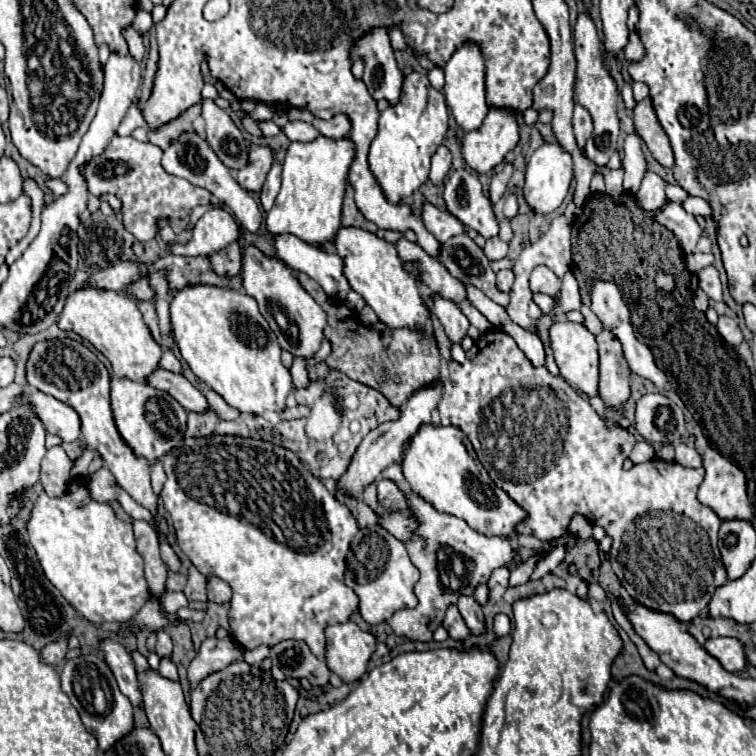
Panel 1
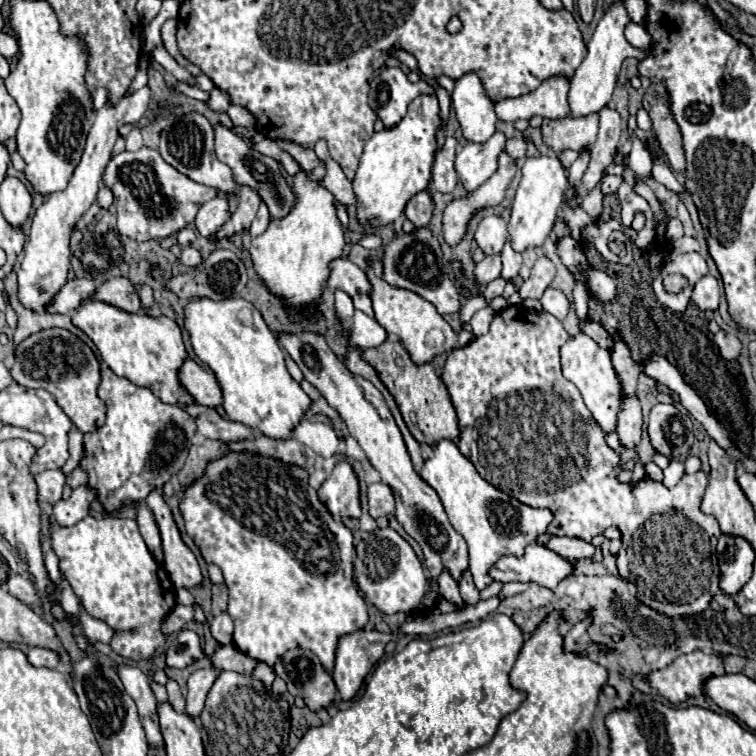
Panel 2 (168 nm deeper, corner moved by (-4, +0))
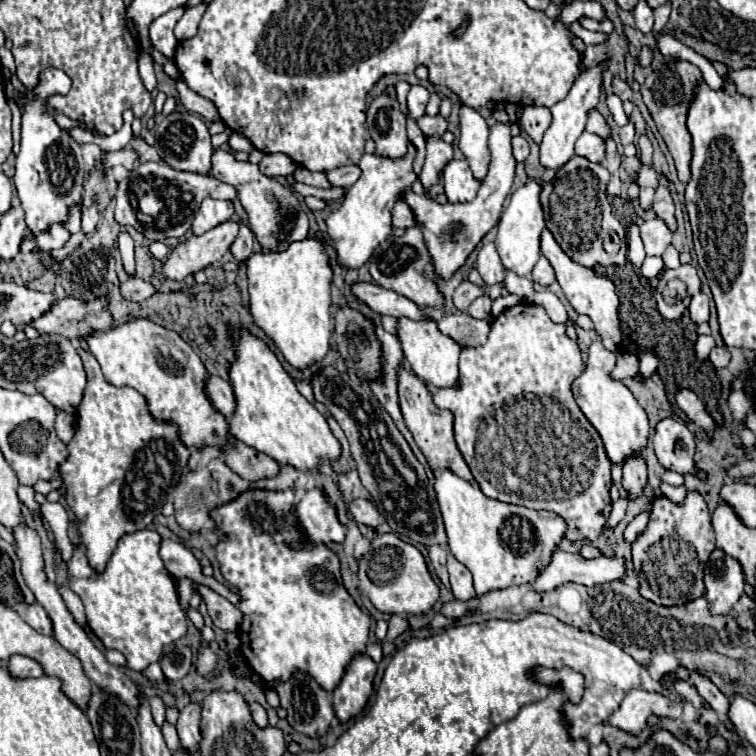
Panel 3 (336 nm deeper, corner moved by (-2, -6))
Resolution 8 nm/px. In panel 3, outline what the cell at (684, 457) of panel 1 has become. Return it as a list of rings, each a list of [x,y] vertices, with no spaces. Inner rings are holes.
[[[663,482],[660,491],[662,491],[662,495],[664,495],[666,499],[670,499],[672,503],[682,503],[684,497],[686,497],[686,487],[684,487],[684,485],[682,485],[682,487],[672,487],[672,485]]]

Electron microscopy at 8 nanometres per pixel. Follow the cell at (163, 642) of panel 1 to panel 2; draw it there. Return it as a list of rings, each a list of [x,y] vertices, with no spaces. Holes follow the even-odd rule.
[[[188,629],[176,633],[166,647],[166,665],[174,669],[184,669],[202,657],[204,651],[200,649],[198,635]]]

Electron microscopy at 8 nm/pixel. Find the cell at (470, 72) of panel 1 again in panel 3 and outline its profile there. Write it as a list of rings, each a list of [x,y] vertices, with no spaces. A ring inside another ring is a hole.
[[[462,105],[460,109],[460,129],[462,135],[458,139],[458,147],[464,153],[466,161],[470,163],[472,175],[482,183],[490,165],[490,151],[488,151],[488,123],[484,117],[474,111],[472,107]]]

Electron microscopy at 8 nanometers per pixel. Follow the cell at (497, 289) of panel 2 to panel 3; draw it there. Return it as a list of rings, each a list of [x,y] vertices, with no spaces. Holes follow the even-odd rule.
[[[482,295],[478,299],[474,299],[474,303],[468,307],[468,313],[474,317],[474,319],[490,319],[490,307],[492,307],[492,301],[488,295]]]

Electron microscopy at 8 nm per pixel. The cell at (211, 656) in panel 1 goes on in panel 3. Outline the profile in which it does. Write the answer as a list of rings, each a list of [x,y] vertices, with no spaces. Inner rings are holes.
[[[190,703],[180,711],[178,723],[176,723],[176,731],[180,737],[180,747],[184,751],[196,753],[198,751],[198,743],[200,743],[200,703]]]

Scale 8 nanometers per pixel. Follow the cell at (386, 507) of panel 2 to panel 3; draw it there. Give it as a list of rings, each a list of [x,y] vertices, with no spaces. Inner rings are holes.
[[[354,499],[348,507],[350,515],[354,517],[354,521],[358,525],[366,525],[366,527],[376,527],[378,521],[380,521],[380,513],[376,511],[374,503],[372,501],[366,501],[366,499]]]

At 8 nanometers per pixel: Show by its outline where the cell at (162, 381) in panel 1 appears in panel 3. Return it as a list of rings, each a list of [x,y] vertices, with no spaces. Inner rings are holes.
[[[230,439],[232,445],[224,449],[224,459],[226,465],[238,473],[242,479],[246,481],[260,481],[266,477],[274,477],[280,471],[280,465],[270,459],[266,453],[254,451],[252,447],[238,443],[236,439]]]

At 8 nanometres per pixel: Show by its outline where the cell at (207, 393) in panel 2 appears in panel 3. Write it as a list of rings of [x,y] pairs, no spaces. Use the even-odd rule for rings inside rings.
[[[208,377],[206,393],[208,393],[210,401],[214,403],[214,407],[226,419],[230,419],[230,415],[234,415],[234,389],[230,387],[228,381],[224,381],[220,377]]]

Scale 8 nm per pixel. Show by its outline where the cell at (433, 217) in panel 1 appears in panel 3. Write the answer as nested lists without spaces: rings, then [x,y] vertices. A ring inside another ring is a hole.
[[[404,201],[394,203],[394,211],[392,211],[392,227],[408,229],[408,227],[414,227],[414,225],[416,225],[416,219],[414,219],[412,209],[410,209]]]

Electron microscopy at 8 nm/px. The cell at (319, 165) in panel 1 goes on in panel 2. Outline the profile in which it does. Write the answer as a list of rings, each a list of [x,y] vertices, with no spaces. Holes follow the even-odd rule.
[[[276,139],[276,145],[290,153],[294,161],[300,165],[300,171],[292,175],[292,191],[296,193],[296,205],[292,205],[290,213],[282,217],[280,221],[272,219],[268,229],[252,239],[252,261],[254,269],[258,271],[260,279],[266,283],[266,287],[282,297],[286,305],[304,309],[310,303],[316,303],[322,293],[322,285],[328,279],[328,261],[342,255],[346,241],[342,223],[336,215],[334,195],[324,189],[322,181],[312,181],[310,173],[318,165],[318,157],[314,149],[296,145],[294,141]]]

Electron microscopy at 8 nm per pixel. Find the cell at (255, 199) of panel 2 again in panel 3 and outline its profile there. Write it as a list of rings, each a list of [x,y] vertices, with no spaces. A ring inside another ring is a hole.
[[[226,221],[200,237],[190,237],[184,243],[176,245],[162,263],[162,275],[168,279],[182,281],[192,273],[212,263],[218,263],[236,239],[238,227],[240,223]]]

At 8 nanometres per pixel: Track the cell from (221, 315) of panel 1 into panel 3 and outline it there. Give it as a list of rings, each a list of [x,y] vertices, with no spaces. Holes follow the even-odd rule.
[[[238,331],[236,361],[230,367],[230,383],[236,395],[230,433],[238,441],[270,455],[280,465],[290,465],[298,471],[318,471],[320,459],[328,463],[338,461],[342,449],[326,419],[298,393],[294,381],[266,343],[248,331]]]

